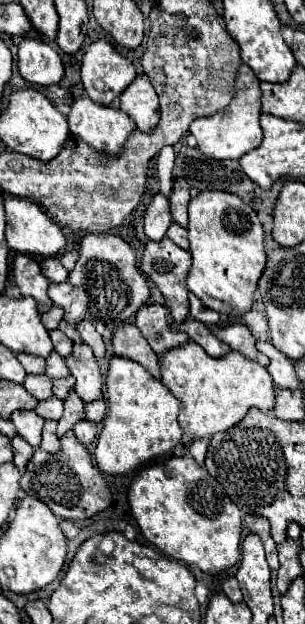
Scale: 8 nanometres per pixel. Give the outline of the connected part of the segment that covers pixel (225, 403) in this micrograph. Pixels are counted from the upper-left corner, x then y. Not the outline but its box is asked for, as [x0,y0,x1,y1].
[161,342,275,438]

